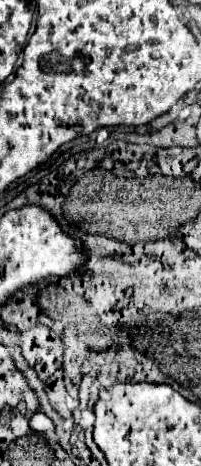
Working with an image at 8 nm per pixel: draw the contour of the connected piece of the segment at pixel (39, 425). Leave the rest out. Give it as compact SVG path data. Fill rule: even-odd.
M35 413L35 417L31 417L31 431L35 433L45 433L45 431L55 431L53 421L43 415L43 413Z

